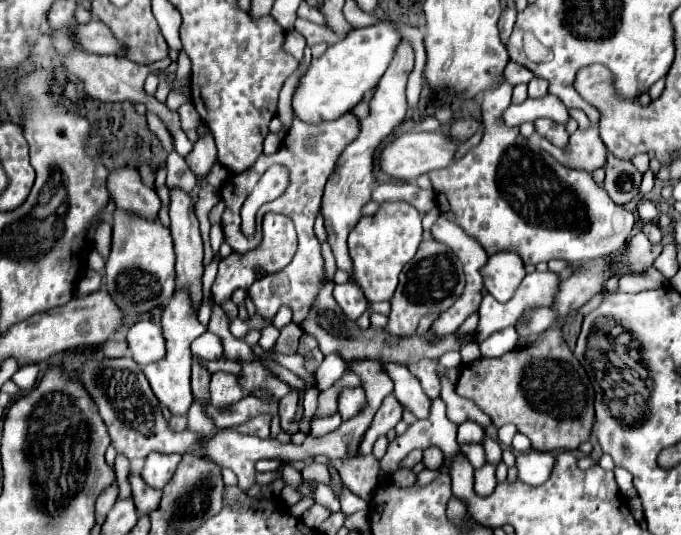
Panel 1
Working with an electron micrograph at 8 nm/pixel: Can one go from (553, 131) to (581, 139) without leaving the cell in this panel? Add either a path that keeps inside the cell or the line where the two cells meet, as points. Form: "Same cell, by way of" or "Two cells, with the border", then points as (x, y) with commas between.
Two cells, with the border (538, 137), (544, 137), (546, 138), (546, 140), (549, 140), (552, 144), (555, 144), (557, 147), (564, 148), (564, 146), (568, 145), (570, 135)

